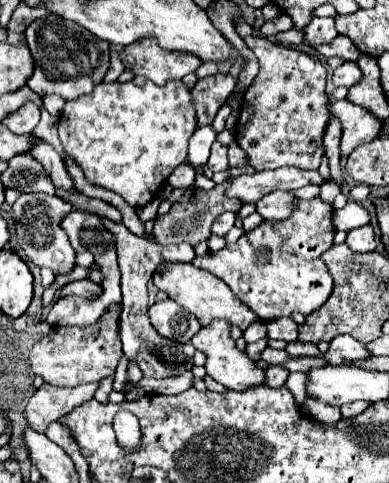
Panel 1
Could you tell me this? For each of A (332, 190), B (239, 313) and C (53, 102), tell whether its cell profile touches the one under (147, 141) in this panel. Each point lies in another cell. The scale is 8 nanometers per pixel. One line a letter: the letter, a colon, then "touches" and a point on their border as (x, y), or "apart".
A: apart
B: apart
C: touches (62, 109)

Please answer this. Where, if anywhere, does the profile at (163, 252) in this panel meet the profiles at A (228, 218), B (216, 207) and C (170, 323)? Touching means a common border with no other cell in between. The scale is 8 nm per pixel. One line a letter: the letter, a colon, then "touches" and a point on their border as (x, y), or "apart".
A: apart
B: touches (174, 243)
C: touches (160, 333)

